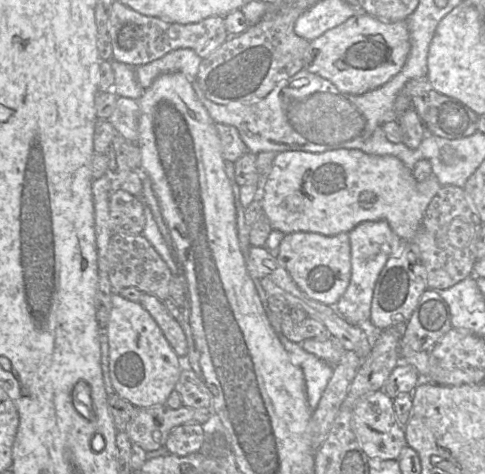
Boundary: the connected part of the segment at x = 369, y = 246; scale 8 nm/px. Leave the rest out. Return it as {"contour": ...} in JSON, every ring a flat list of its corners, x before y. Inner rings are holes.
{"contour":[[366,221,357,225,348,233,351,246,351,279,349,286,334,309,350,324,377,335,379,330,369,323,371,301,375,283,387,261,399,256,404,249,404,242,385,221]]}

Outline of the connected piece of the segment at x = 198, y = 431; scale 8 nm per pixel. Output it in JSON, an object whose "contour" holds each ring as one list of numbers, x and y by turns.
{"contour":[[187,423,174,428,164,445,171,453,177,456,186,456,199,453,206,443,207,435,203,424]]}

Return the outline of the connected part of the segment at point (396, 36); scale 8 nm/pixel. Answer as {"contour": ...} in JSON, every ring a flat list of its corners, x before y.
{"contour":[[359,13,310,41,304,54,303,69,327,79,343,93,361,95,381,87,398,74,409,53,407,21,386,22]]}

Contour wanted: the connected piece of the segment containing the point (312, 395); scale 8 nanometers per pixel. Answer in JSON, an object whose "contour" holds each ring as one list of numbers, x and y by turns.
{"contour":[[280,337,291,362,299,366,305,378,309,407,314,410,333,374,333,366,319,357,306,352,299,343]]}

